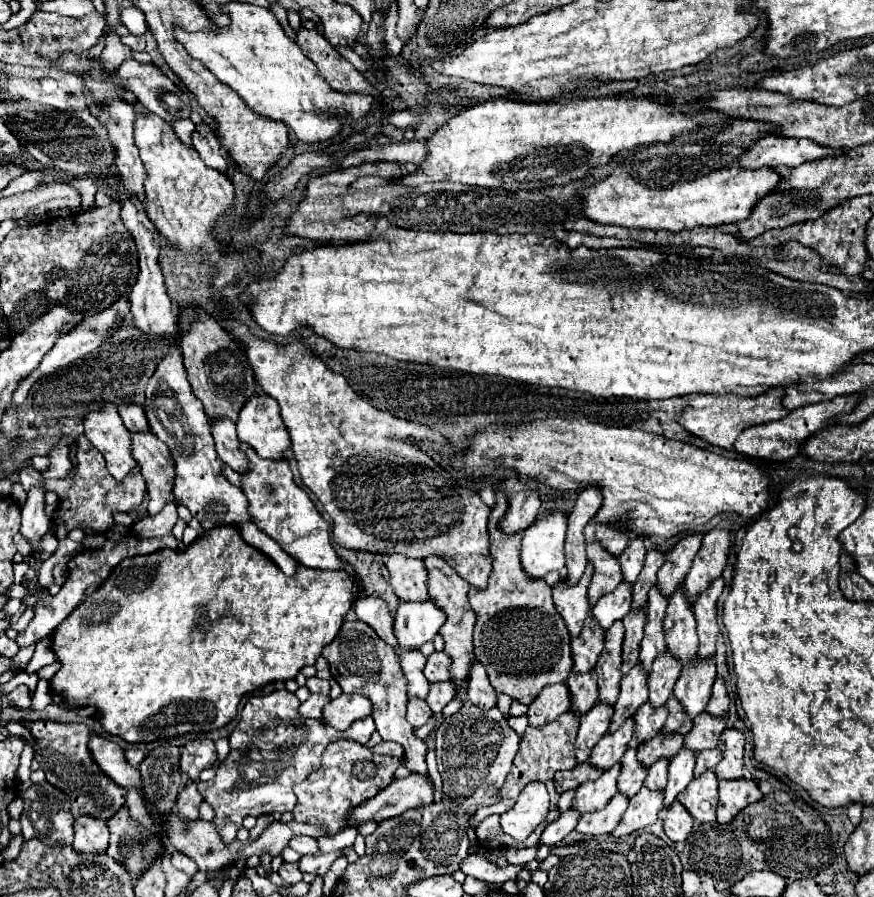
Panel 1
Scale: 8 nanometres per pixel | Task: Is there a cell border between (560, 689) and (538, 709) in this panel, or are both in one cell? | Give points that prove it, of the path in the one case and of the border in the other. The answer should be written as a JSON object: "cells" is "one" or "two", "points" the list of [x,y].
{"cells":"one","points":[[548,702]]}

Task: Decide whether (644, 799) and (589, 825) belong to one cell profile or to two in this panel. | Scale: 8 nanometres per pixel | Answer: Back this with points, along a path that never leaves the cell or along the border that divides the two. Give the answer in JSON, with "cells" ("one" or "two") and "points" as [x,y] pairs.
{"cells":"two","points":[[612,834],[612,832],[615,830],[615,828],[617,828],[617,826],[621,822],[622,816],[628,808],[629,799]]}

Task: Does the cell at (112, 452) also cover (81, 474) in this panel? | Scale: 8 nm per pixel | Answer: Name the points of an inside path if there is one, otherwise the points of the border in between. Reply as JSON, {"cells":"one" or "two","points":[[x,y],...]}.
{"cells":"two","points":[[84,435],[101,452],[102,457],[105,459],[107,470],[109,474],[113,475],[113,478],[124,480],[133,470],[138,469]]}

